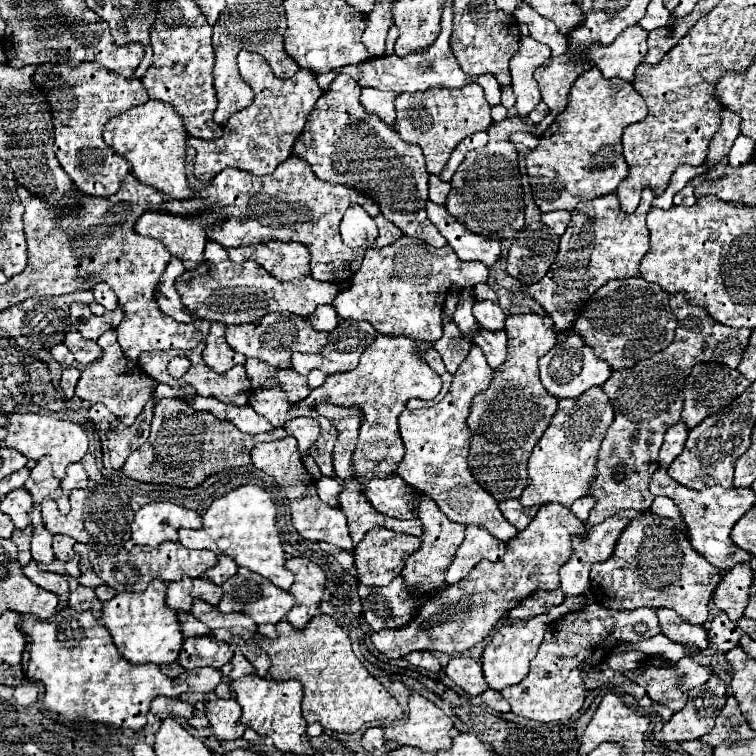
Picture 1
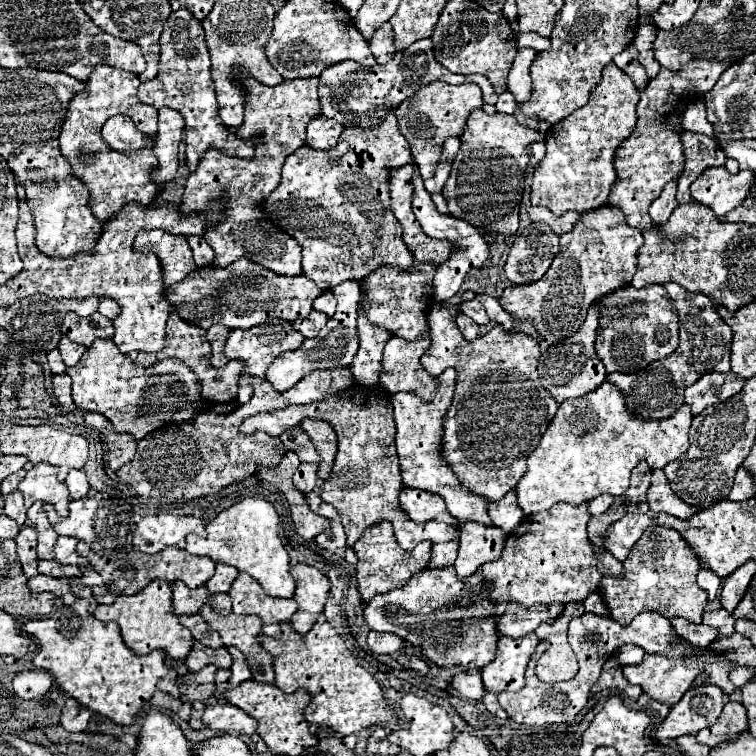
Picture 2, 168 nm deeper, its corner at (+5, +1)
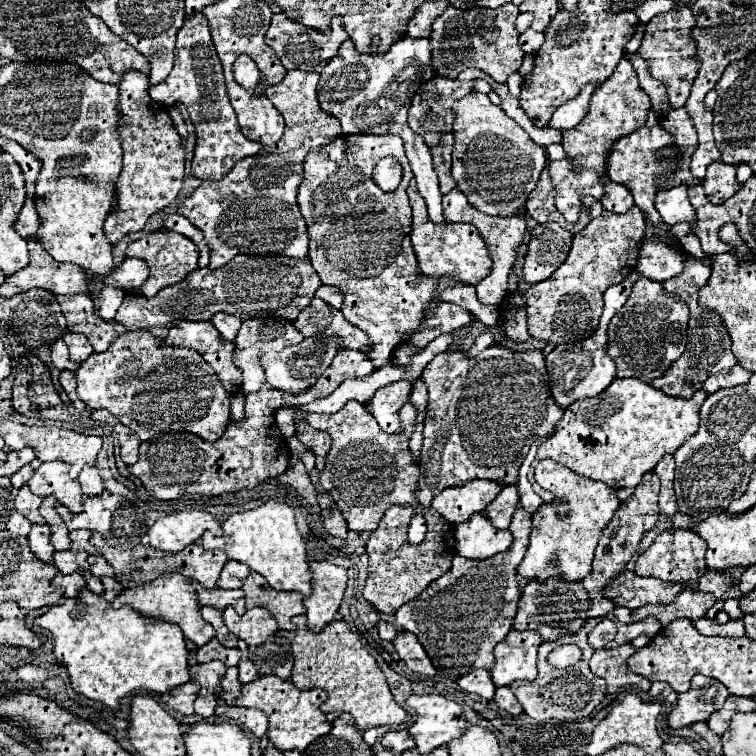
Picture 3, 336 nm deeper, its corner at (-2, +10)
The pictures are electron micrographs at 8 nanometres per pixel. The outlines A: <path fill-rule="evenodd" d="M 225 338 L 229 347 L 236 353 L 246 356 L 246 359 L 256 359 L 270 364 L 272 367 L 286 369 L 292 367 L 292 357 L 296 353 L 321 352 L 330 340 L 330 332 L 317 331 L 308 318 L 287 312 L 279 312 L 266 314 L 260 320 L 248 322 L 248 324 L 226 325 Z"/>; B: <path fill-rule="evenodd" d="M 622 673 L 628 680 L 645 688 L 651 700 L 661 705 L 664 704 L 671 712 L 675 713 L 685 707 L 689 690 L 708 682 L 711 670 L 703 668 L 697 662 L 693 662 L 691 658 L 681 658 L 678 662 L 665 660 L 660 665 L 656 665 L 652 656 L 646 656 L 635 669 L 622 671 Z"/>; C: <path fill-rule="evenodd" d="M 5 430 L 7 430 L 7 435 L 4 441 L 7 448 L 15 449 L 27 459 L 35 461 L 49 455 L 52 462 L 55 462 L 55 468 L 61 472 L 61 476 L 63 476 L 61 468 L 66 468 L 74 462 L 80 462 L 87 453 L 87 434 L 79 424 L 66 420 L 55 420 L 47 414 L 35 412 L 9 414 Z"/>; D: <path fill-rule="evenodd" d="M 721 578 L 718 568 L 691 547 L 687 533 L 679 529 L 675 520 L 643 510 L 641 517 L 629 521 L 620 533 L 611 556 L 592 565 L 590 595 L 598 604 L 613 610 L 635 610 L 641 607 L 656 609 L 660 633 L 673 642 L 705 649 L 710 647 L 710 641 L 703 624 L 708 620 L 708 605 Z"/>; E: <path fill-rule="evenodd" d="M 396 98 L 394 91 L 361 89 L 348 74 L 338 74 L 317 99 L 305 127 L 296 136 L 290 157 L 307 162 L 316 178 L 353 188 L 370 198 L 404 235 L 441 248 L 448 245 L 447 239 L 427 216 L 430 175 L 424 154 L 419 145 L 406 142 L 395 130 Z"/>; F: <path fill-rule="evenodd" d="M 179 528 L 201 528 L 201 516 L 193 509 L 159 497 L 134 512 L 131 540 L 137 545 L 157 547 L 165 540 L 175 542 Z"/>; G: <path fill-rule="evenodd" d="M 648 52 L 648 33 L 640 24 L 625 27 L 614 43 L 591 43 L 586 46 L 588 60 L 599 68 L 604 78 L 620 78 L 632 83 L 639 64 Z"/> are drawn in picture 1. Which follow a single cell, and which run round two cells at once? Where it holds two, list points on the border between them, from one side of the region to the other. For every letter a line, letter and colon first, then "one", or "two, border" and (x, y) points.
A: one
B: one
C: one
D: two, border (656, 609), (659, 607), (672, 609), (682, 619), (693, 624), (702, 625)
E: two, border (362, 89), (359, 96), (360, 103), (368, 111), (375, 112), (393, 126)
F: one
G: one

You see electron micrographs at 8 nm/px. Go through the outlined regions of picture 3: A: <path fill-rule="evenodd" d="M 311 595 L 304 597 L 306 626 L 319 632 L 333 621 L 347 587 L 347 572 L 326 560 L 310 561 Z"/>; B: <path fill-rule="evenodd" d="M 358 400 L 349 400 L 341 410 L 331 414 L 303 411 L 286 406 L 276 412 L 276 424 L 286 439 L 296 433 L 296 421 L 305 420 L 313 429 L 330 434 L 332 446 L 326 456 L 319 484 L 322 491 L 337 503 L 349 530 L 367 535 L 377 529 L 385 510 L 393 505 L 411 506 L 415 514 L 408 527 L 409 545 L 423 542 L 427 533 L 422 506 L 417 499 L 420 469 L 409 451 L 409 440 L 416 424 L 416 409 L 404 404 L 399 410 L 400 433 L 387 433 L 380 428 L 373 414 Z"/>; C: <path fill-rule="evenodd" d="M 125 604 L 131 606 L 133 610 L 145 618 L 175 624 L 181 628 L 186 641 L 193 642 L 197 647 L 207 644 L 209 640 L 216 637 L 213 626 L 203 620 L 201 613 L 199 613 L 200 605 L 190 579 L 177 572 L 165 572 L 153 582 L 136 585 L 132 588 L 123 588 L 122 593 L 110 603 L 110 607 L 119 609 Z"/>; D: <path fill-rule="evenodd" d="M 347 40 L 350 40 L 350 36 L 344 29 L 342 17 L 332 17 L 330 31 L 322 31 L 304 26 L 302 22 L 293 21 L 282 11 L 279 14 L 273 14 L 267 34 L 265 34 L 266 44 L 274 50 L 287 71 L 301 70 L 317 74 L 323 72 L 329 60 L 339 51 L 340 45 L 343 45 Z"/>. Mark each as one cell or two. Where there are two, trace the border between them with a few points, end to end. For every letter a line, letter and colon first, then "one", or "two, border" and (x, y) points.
A: one
B: one
C: one
D: one

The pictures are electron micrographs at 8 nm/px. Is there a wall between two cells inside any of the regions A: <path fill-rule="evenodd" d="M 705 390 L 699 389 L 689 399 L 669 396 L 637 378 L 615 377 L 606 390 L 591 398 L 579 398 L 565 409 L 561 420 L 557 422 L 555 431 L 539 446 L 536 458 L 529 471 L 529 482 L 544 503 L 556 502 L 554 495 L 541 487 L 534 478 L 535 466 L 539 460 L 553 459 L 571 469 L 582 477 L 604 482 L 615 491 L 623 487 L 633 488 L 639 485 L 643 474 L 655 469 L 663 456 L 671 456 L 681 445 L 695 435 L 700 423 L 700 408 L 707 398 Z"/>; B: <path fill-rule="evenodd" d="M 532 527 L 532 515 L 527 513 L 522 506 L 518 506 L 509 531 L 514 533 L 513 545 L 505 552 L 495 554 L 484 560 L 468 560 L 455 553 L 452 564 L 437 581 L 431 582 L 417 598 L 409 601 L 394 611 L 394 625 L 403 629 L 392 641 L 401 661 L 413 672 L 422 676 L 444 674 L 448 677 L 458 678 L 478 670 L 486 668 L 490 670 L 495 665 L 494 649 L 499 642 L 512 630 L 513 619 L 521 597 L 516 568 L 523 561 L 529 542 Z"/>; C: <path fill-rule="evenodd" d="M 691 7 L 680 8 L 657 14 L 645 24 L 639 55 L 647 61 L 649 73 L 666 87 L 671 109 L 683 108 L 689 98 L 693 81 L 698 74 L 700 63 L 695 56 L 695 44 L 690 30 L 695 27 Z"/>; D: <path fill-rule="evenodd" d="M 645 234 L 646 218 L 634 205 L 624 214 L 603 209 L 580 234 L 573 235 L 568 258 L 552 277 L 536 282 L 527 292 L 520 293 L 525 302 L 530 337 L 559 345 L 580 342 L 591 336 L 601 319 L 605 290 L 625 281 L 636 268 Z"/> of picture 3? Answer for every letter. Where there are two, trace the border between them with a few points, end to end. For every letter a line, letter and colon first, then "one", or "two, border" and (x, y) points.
A: one
B: two, border (403, 631), (408, 631), (416, 638), (439, 673)
C: one
D: one

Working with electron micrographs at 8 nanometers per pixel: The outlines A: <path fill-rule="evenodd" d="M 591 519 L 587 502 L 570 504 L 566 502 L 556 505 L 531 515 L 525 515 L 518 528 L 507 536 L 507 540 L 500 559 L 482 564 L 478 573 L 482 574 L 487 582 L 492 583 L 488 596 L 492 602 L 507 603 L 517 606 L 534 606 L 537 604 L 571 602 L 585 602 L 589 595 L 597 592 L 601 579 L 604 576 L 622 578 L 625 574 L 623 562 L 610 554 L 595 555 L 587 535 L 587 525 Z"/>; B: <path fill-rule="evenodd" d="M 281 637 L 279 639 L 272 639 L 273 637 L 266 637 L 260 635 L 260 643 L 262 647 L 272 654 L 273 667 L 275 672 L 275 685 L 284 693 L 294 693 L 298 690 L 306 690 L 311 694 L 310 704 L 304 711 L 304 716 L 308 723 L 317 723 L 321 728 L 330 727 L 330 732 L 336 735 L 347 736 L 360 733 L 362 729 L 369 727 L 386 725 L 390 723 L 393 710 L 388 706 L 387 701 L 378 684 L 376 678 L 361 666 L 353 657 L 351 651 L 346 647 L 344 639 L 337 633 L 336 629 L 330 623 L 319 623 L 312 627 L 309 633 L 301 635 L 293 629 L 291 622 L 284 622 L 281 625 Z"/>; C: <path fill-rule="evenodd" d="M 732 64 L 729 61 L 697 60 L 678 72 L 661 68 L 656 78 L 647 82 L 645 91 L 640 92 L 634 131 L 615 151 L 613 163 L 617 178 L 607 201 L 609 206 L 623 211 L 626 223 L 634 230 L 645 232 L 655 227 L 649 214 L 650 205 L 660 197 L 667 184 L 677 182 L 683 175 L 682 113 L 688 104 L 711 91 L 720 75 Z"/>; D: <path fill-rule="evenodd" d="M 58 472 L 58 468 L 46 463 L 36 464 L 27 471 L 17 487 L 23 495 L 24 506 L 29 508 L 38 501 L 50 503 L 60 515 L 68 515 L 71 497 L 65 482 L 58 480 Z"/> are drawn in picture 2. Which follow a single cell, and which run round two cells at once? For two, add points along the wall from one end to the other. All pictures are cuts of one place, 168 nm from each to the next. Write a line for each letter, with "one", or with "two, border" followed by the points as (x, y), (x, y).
A: one
B: one
C: one
D: one

